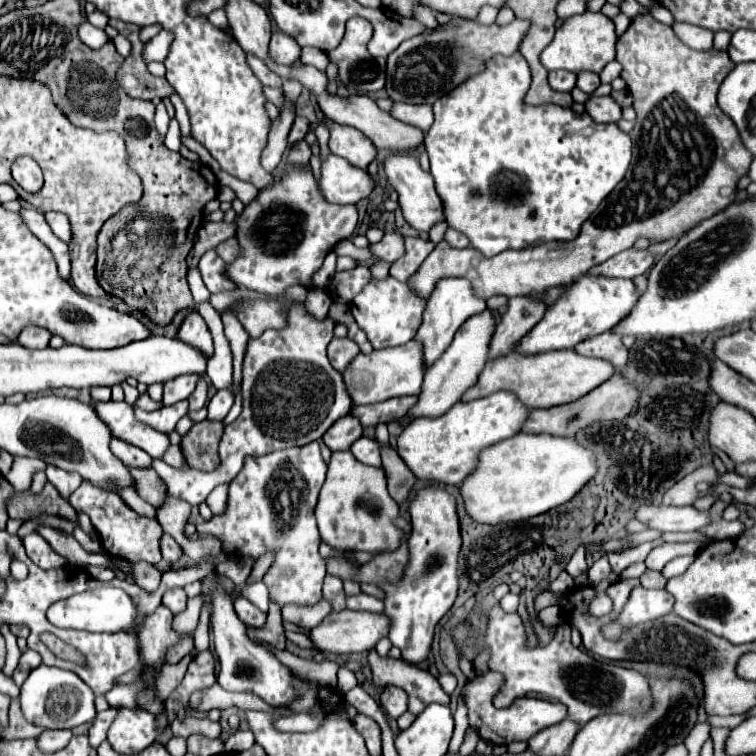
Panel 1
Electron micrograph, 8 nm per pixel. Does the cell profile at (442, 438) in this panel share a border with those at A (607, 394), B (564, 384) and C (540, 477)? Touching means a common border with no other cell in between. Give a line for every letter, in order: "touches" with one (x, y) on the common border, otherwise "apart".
A: touches (525, 420)
B: touches (498, 391)
C: touches (487, 448)

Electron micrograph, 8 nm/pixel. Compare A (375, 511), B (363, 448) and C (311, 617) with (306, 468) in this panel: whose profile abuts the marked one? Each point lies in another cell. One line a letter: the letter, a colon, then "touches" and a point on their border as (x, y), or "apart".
A: touches (316, 503)
B: apart
C: touches (301, 604)

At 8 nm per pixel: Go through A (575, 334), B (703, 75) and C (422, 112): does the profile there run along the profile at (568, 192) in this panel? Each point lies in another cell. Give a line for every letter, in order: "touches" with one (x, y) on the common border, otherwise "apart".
A: apart
B: touches (583, 222)
C: touches (433, 119)

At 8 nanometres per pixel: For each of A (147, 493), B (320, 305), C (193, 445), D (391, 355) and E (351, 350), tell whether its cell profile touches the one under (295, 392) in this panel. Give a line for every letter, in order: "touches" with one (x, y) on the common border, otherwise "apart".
A: touches (163, 480)
B: touches (312, 314)
C: touches (218, 456)
D: touches (347, 390)
E: touches (329, 360)

